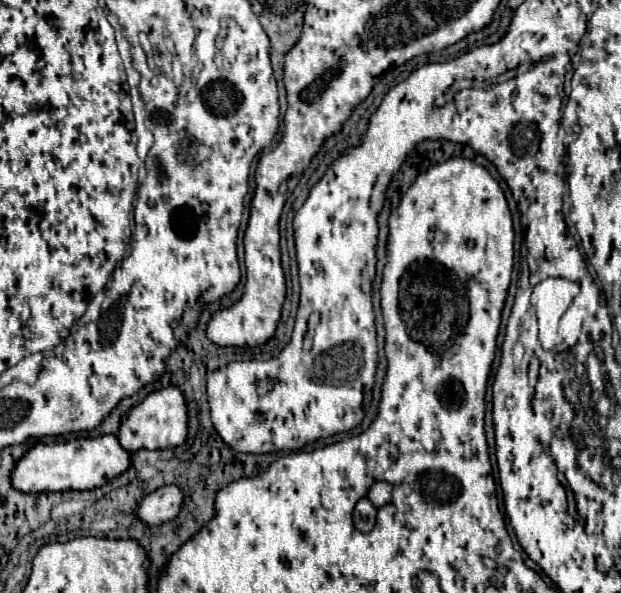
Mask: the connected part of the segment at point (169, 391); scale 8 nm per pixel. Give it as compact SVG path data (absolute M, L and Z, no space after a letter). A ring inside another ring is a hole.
M170 385L160 391L152 391L144 401L140 401L136 407L130 409L130 413L120 423L118 441L130 453L136 453L140 449L172 449L184 443L188 433L186 421L188 413L186 413L184 395L178 387Z

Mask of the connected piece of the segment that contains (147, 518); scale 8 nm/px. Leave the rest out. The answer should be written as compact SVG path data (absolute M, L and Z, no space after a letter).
M164 485L144 495L136 505L136 517L146 525L160 525L176 517L182 505L182 493L176 485Z

